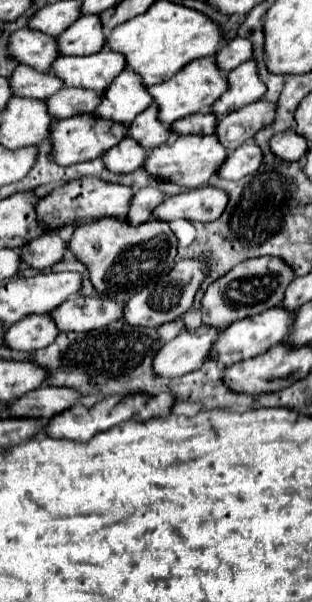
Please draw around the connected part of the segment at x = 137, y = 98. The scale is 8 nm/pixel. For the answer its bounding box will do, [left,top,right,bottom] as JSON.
[93,69,153,125]

